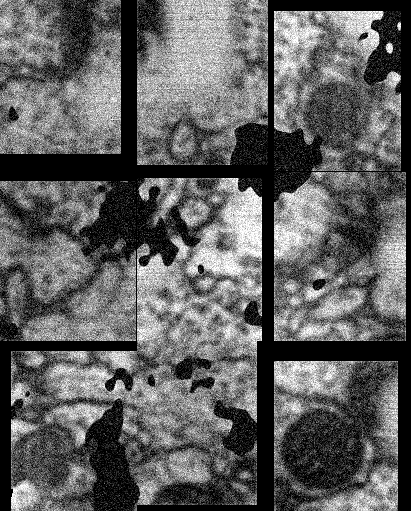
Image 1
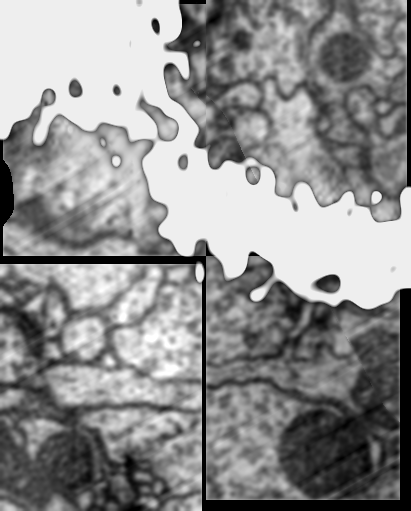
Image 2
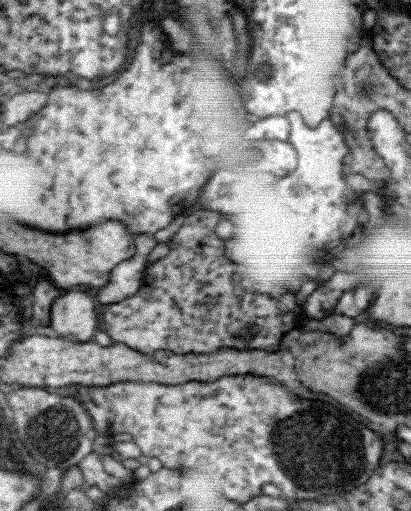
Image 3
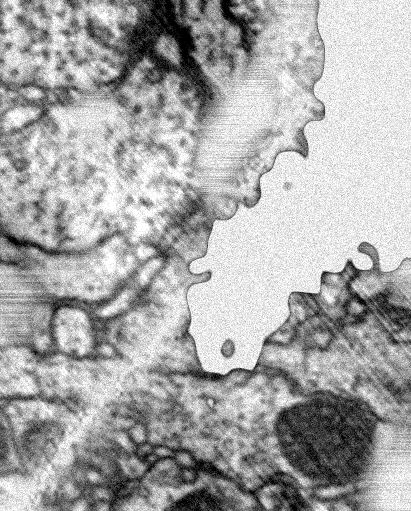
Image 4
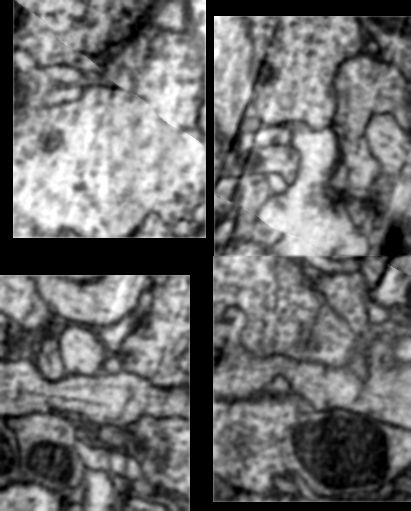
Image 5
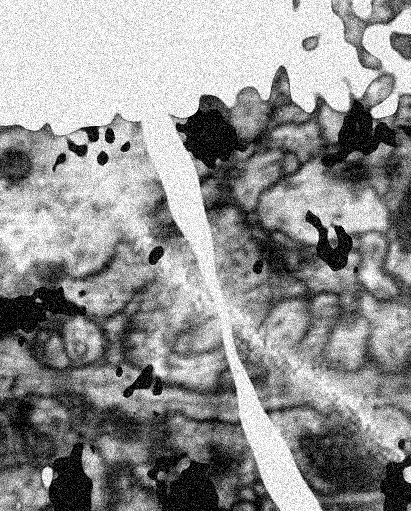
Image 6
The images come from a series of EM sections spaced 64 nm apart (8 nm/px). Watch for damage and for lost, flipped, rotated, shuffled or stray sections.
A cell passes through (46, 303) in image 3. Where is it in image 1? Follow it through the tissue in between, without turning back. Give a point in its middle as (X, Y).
(17, 285)

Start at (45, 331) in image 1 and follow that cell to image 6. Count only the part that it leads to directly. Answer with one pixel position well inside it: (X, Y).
(84, 342)

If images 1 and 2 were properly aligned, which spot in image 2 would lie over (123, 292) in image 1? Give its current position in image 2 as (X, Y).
(158, 294)

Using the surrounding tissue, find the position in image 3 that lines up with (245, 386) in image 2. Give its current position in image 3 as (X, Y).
(238, 379)

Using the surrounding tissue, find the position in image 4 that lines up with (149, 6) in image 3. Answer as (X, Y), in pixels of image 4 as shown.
(143, 17)

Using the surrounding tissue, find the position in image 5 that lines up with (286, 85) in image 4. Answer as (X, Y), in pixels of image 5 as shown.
(285, 78)

